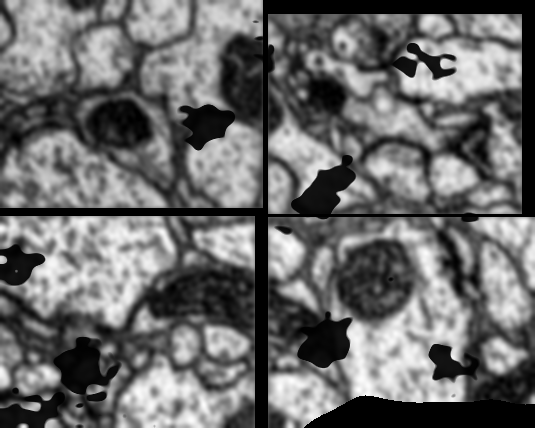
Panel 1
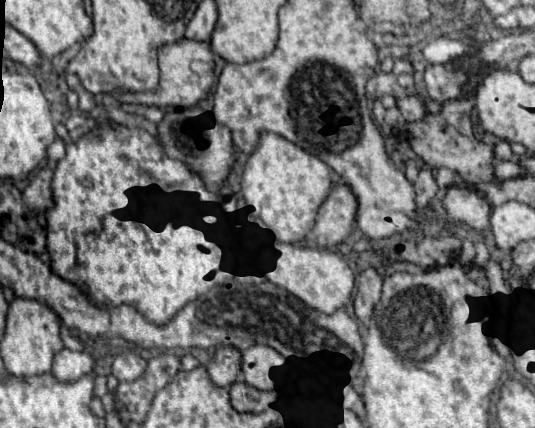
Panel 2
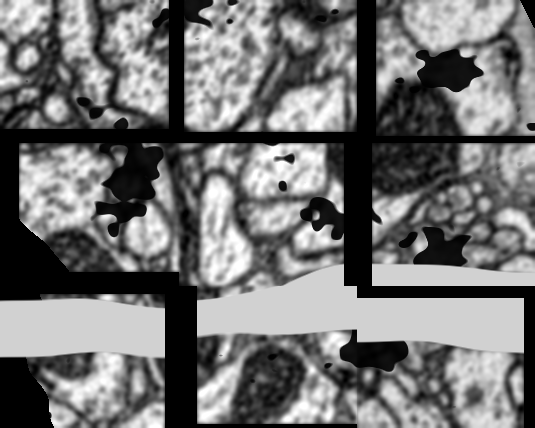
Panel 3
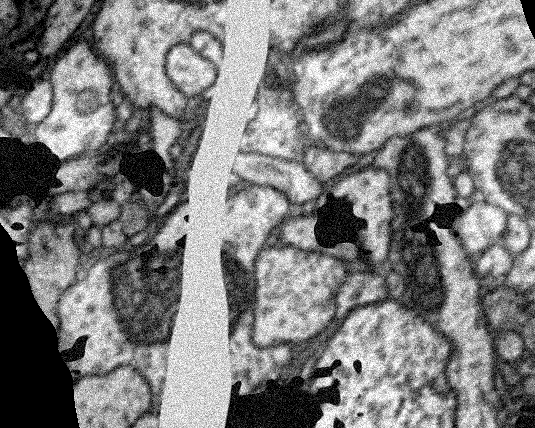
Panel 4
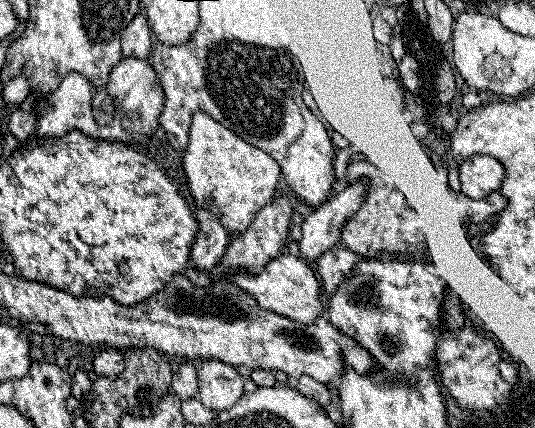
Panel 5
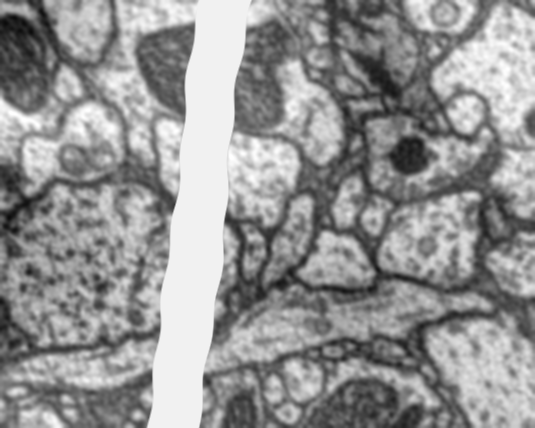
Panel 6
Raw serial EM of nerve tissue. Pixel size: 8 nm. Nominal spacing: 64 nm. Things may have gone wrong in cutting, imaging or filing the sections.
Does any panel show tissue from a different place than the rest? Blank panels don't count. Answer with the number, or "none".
none

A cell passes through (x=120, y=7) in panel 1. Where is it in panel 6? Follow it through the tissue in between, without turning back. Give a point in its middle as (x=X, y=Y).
(x=69, y=87)

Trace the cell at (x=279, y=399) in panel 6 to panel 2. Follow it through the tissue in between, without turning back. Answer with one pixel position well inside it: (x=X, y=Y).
(x=225, y=368)

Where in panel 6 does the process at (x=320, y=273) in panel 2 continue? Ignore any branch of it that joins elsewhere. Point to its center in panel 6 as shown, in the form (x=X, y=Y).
(x=337, y=260)

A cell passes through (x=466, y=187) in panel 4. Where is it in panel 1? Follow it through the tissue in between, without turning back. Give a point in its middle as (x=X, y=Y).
(x=287, y=361)

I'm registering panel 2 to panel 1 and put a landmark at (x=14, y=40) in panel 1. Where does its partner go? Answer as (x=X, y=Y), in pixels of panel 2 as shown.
(x=98, y=37)

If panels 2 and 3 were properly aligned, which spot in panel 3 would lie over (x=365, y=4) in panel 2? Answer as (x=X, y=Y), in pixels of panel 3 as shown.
(x=515, y=127)

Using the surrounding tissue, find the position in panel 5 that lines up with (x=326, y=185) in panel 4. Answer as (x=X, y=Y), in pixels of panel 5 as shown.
(x=309, y=259)

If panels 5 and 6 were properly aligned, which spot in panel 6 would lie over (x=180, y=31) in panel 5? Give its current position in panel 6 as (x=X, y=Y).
(x=107, y=52)

